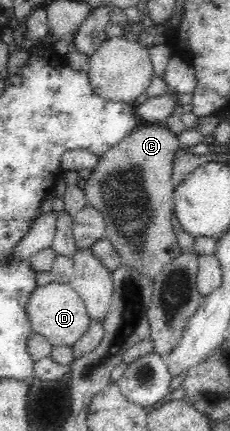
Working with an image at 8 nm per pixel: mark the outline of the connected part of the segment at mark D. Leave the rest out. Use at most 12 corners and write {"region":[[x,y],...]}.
{"region":[[56,281],[36,286],[32,330],[71,347],[88,330],[85,302]]}

